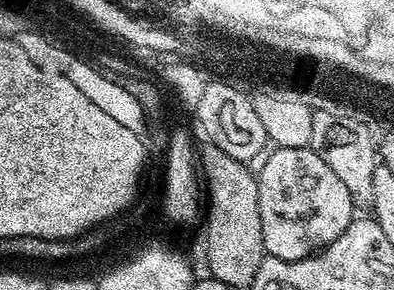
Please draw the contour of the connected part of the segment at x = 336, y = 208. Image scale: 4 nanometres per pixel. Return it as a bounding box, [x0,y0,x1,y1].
[257,148,356,261]

